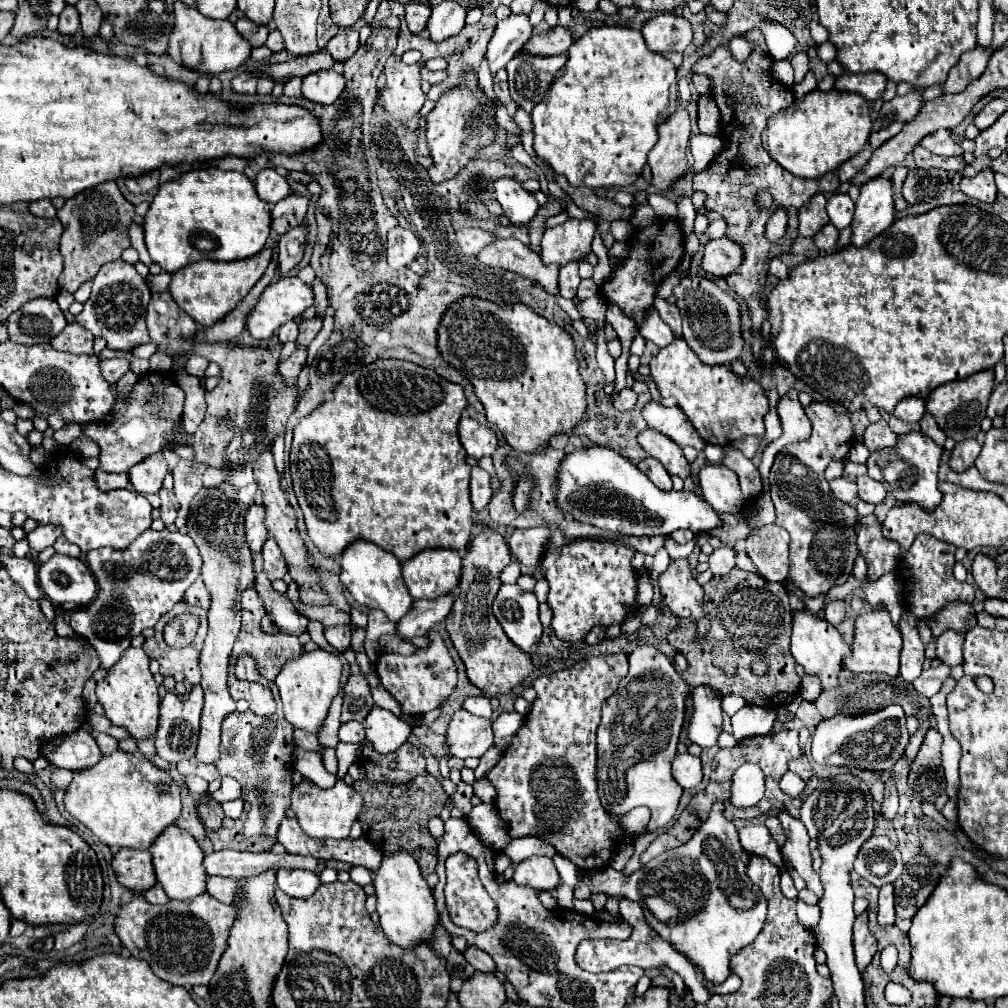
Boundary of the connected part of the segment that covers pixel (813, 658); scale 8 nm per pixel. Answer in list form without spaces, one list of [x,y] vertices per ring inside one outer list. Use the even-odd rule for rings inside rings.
[[[797,610],[793,612],[793,634],[791,634],[791,654],[805,668],[805,672],[821,678],[823,688],[835,688],[841,670],[841,660],[851,654],[851,646],[843,640],[835,626],[819,618],[815,612]]]

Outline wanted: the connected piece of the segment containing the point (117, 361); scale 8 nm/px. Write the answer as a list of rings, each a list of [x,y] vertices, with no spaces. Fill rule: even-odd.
[[[111,358],[101,362],[101,374],[109,384],[115,384],[127,370],[129,370],[129,360],[127,358]]]

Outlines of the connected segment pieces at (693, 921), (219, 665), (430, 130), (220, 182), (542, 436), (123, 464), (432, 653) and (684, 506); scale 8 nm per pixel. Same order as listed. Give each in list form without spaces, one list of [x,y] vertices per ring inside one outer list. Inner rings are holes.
[[[717,800],[711,806],[709,818],[683,846],[663,852],[635,874],[624,875],[607,866],[595,872],[585,872],[583,882],[592,894],[622,895],[641,904],[645,908],[647,924],[663,936],[663,940],[671,942],[683,956],[687,956],[707,982],[717,986],[731,974],[731,956],[757,938],[767,918],[765,896],[745,874],[747,862],[749,852],[739,844],[733,822],[723,816],[723,800]],[[649,894],[675,904],[679,908],[677,922],[659,922],[645,906],[645,898]]]
[[[223,482],[221,486],[213,490],[199,490],[197,496],[191,502],[189,518],[187,518],[187,534],[197,544],[203,568],[201,578],[213,598],[209,608],[209,632],[205,646],[199,656],[199,668],[201,668],[201,686],[205,690],[205,706],[201,714],[201,734],[195,758],[199,762],[213,764],[219,760],[219,746],[221,746],[221,722],[223,718],[235,710],[235,700],[227,692],[227,666],[229,656],[233,650],[233,644],[237,640],[239,628],[241,628],[241,592],[249,586],[253,586],[253,564],[251,564],[251,552],[245,544],[245,530],[243,530],[243,516],[247,512],[247,506],[239,502],[237,488]]]
[[[471,68],[463,70],[461,76],[461,84],[455,88],[449,88],[441,94],[441,98],[437,100],[437,106],[429,112],[427,116],[427,144],[431,148],[431,158],[435,162],[433,168],[429,168],[429,176],[435,184],[443,182],[443,180],[451,180],[457,176],[457,172],[461,172],[469,160],[473,160],[473,154],[479,152],[483,146],[489,146],[495,142],[495,134],[499,130],[497,122],[495,122],[495,104],[487,98],[485,90],[479,86],[479,80],[475,76],[475,72]]]
[[[199,168],[181,172],[175,178],[159,186],[143,222],[145,244],[149,256],[165,272],[177,272],[179,268],[197,260],[243,260],[263,250],[265,240],[271,234],[271,208],[267,202],[259,200],[253,182],[243,172],[223,172],[219,168]]]
[[[463,296],[463,300],[451,304],[451,308],[443,314],[437,344],[443,360],[471,380],[477,398],[485,406],[487,422],[499,430],[503,440],[521,456],[531,456],[555,434],[571,432],[585,412],[585,384],[579,376],[573,338],[555,322],[549,322],[521,302],[501,308],[491,300]]]
[[[145,374],[139,378],[127,396],[117,396],[109,418],[87,422],[81,426],[83,434],[95,440],[101,448],[99,468],[105,472],[129,472],[131,466],[139,464],[155,452],[175,450],[177,446],[189,446],[191,434],[183,430],[183,390],[167,374]]]
[[[431,630],[427,638],[429,644],[425,648],[417,648],[411,656],[383,652],[377,662],[377,674],[385,690],[401,704],[401,712],[407,716],[421,716],[429,710],[437,710],[457,686],[457,668],[441,634]]]
[[[607,446],[581,448],[561,460],[555,506],[563,514],[571,514],[577,522],[629,536],[665,536],[679,528],[705,534],[719,526],[717,512],[703,498],[683,490],[659,490],[633,462]]]

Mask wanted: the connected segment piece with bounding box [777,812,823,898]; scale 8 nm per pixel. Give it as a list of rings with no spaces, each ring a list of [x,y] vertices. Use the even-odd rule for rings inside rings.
[[[779,812],[777,818],[783,824],[785,830],[785,846],[783,846],[783,856],[791,862],[791,868],[799,872],[799,876],[807,882],[807,888],[815,892],[817,898],[823,898],[823,886],[819,884],[819,874],[813,872],[811,868],[811,852],[809,852],[809,836],[807,828],[803,826],[801,820],[793,818],[789,812]]]

